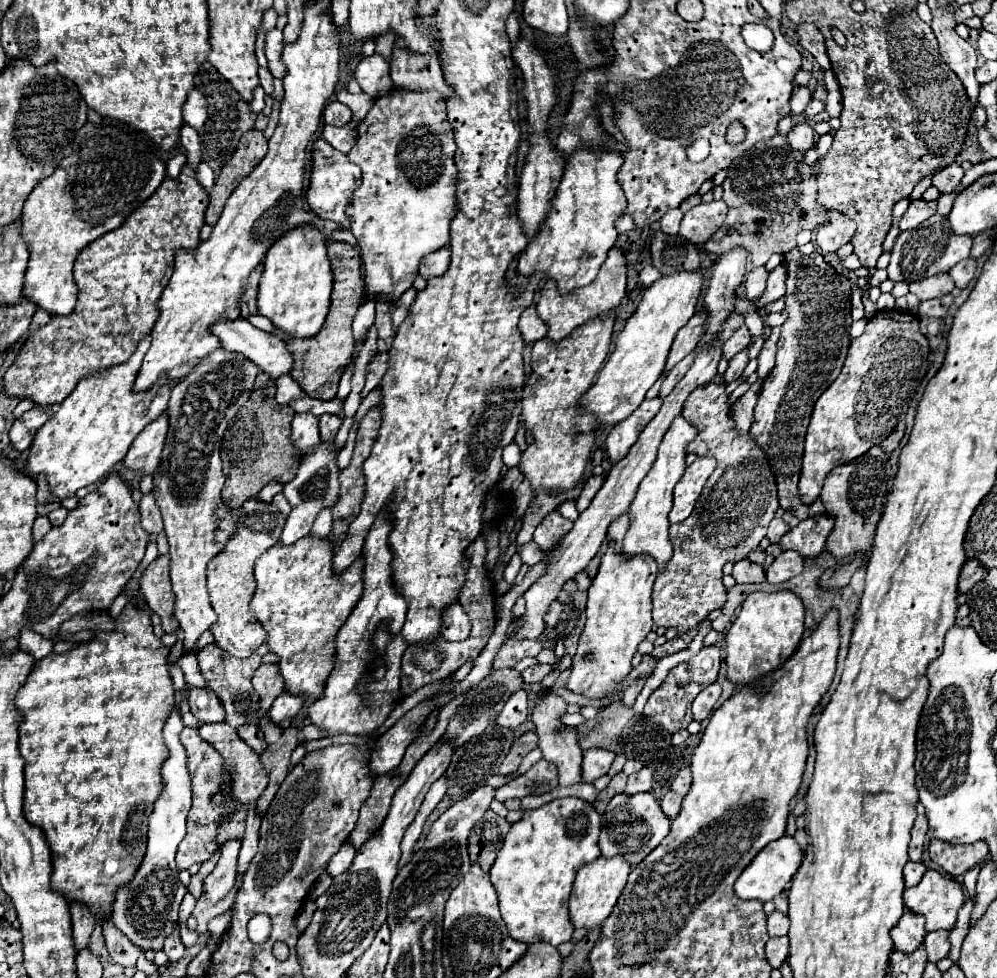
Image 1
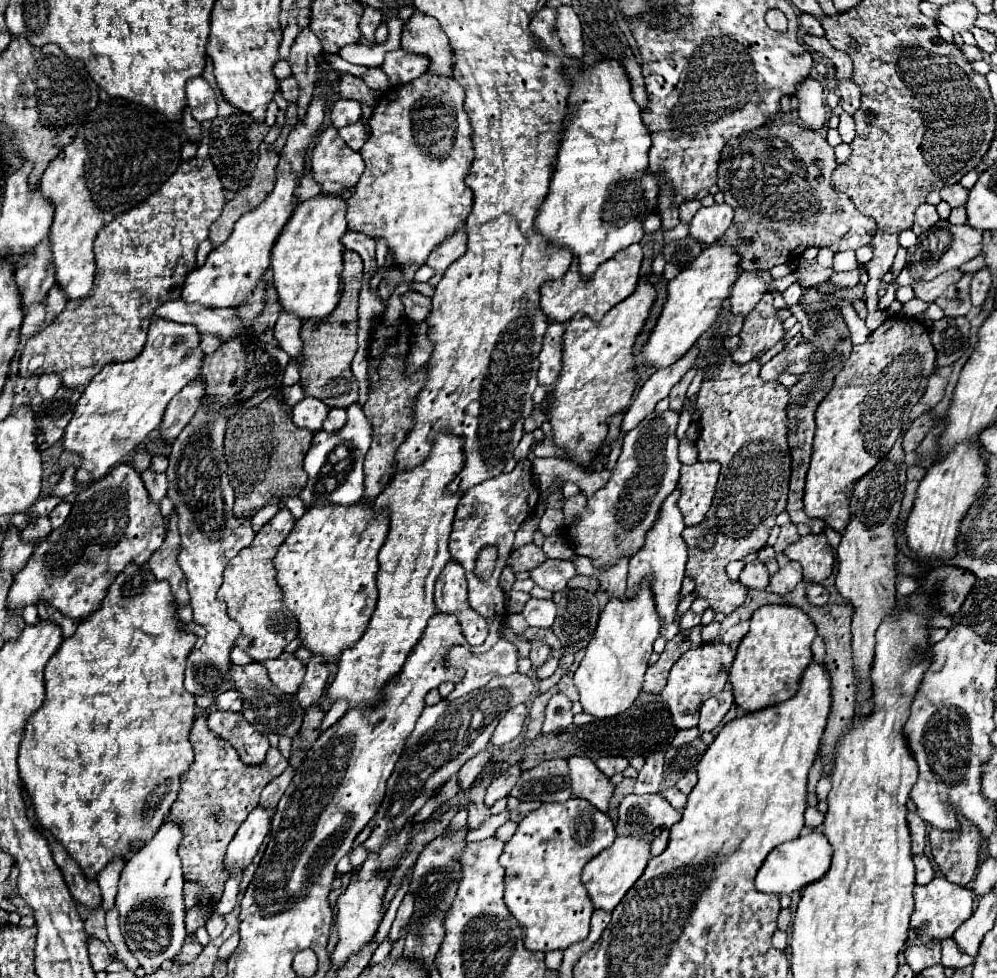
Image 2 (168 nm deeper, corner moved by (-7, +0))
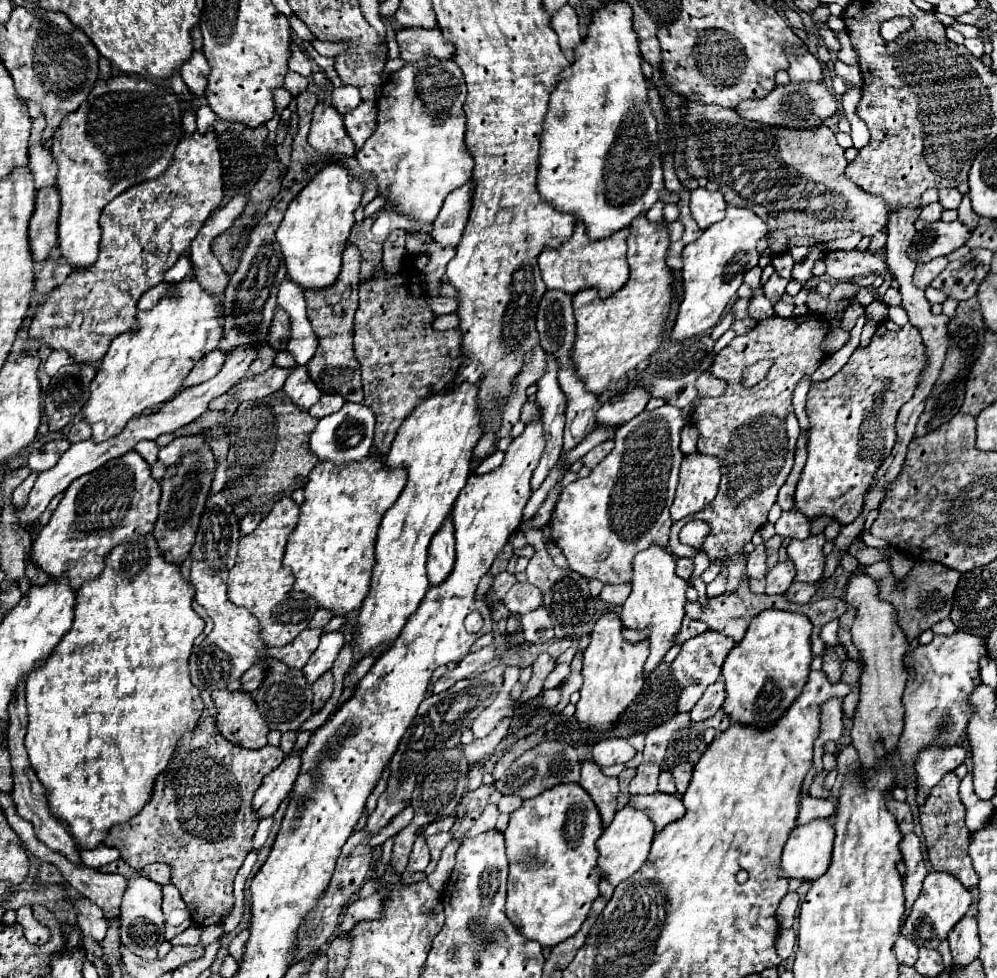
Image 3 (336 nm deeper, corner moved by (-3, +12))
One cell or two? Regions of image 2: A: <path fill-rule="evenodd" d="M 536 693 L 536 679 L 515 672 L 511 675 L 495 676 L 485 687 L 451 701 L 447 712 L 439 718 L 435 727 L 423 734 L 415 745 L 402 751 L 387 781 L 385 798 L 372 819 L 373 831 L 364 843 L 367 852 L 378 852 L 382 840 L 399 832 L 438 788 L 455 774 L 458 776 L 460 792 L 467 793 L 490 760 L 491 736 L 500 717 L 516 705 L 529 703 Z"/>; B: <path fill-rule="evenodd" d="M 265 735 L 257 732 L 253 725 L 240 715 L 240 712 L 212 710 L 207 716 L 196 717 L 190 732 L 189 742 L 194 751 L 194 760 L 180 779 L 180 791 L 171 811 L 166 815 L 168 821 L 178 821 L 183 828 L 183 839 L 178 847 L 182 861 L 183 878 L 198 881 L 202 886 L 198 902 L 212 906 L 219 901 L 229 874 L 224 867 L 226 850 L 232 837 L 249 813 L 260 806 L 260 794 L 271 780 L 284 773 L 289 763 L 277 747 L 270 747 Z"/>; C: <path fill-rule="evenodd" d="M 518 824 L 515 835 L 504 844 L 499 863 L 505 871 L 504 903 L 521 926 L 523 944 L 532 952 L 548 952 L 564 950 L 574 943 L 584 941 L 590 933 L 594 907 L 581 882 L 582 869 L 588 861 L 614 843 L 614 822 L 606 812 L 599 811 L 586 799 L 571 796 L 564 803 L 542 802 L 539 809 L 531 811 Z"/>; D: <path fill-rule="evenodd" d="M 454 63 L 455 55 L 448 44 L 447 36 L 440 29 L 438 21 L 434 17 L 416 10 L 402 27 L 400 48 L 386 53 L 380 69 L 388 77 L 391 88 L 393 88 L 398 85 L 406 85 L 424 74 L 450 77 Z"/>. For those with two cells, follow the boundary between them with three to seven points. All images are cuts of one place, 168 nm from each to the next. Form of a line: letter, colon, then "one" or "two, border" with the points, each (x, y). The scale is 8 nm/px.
A: two, border (490, 744), (471, 757), (455, 773)
B: two, border (206, 716), (206, 724), (218, 736), (223, 738), (248, 765), (260, 764), (270, 747)
C: one
D: two, border (400, 48), (408, 52), (420, 53), (424, 56), (429, 61), (425, 69), (426, 73)

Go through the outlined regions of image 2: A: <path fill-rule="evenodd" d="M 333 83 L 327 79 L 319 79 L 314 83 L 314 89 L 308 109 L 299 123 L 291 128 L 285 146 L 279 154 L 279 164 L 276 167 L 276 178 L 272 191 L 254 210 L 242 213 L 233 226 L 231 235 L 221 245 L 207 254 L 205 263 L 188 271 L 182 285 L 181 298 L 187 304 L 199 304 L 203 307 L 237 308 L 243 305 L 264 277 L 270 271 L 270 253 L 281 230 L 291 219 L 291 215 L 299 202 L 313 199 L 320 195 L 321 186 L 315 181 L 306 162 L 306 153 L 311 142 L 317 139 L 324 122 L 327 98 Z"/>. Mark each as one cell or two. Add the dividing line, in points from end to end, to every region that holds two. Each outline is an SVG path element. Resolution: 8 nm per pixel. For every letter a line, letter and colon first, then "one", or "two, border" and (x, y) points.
A: two, border (307, 164), (294, 190), (295, 199), (298, 202)

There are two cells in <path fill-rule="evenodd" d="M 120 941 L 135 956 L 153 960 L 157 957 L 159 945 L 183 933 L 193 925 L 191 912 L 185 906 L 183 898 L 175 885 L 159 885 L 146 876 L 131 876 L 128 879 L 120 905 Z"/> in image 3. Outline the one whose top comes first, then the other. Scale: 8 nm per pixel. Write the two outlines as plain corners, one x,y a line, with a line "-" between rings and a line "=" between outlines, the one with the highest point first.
131,876
120,905
119,922
120,941
123,946
135,956
148,960
156,959
159,945
166,940
161,884
149,880
146,876
=
161,885
162,910
164,913
166,940
183,933
193,925
191,912
185,906
183,898
175,885

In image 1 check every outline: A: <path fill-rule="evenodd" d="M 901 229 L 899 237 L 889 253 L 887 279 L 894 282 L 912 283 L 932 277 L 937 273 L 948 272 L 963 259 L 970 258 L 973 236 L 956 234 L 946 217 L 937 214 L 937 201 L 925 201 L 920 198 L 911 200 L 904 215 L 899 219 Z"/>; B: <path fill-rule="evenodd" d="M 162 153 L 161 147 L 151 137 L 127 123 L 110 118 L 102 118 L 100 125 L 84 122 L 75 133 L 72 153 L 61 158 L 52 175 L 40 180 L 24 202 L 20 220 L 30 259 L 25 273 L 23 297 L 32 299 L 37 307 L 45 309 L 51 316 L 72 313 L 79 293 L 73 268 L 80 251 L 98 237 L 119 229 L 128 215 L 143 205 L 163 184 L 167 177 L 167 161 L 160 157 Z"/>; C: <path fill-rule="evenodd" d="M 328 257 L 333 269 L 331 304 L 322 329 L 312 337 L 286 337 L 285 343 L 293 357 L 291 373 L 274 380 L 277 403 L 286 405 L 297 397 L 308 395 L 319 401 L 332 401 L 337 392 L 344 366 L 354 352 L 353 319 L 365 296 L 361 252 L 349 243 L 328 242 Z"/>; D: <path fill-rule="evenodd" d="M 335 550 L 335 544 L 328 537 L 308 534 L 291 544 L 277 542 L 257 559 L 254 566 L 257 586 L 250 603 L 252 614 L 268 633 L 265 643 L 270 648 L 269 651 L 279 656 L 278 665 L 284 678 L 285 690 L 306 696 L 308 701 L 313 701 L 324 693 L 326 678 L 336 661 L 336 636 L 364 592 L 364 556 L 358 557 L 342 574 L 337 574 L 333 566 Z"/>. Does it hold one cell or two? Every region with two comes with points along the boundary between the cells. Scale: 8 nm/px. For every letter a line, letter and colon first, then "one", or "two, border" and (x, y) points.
A: two, border (936, 214), (932, 214), (917, 226), (902, 232)
B: one
C: two, border (288, 375), (297, 384), (305, 393)
D: one

